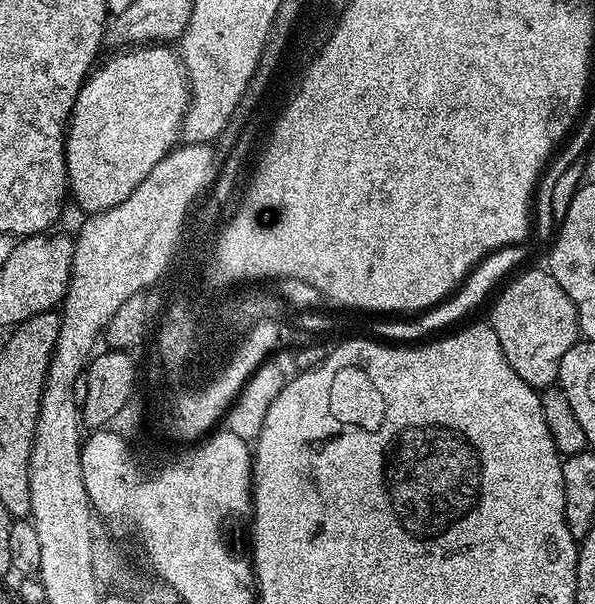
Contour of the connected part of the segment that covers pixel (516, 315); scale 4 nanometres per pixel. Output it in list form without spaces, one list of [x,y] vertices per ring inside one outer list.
[[[548,270],[525,272],[522,276],[515,277],[498,294],[497,301],[494,302],[493,309],[490,310],[489,317],[487,317],[487,323],[495,330],[495,334],[501,336],[507,364],[511,366],[511,370],[515,370],[515,374],[519,374],[519,378],[523,378],[523,382],[527,382],[532,388],[538,390],[550,387],[557,380],[563,354],[567,354],[567,350],[571,350],[571,346],[579,339],[575,306],[571,302],[571,298],[567,298],[563,286],[559,286],[559,282],[555,282],[555,278]]]

